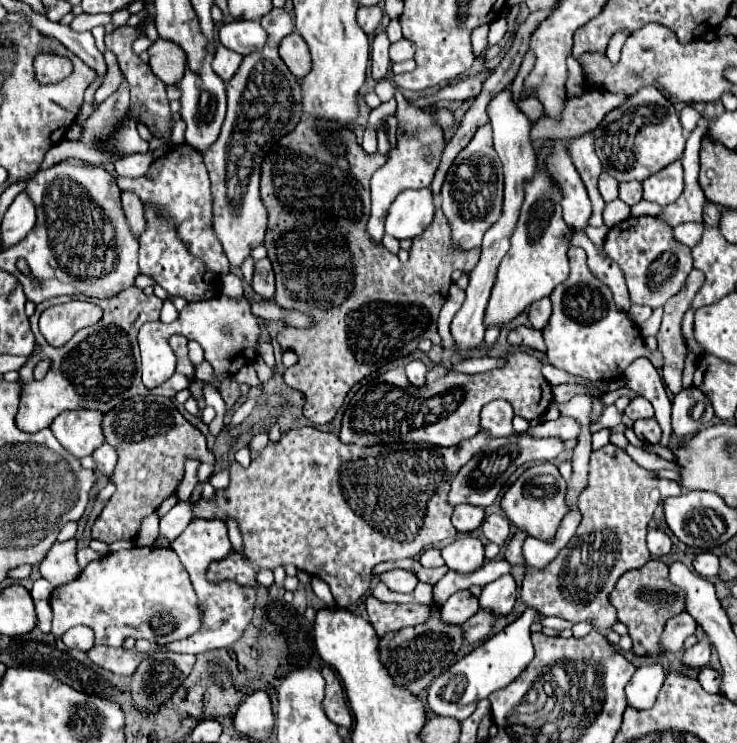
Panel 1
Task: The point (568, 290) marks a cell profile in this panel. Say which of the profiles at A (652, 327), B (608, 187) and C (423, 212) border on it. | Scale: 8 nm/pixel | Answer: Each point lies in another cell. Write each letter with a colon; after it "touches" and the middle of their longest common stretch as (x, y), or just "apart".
A: touches (640, 332)
B: apart
C: apart

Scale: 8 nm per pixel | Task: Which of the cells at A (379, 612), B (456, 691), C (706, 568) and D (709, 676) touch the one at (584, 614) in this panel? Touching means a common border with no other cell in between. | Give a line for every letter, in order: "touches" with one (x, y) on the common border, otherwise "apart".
A: apart
B: touches (535, 609)
C: apart
D: apart

